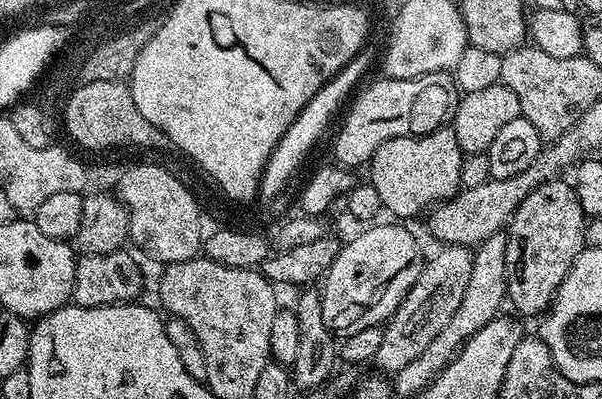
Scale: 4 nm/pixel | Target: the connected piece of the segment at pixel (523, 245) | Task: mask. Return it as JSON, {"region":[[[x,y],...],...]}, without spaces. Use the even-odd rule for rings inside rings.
{"region":[[[562,180],[540,183],[528,196],[524,196],[523,202],[505,227],[506,298],[509,305],[512,304],[519,310],[519,315],[538,316],[549,310],[564,276],[568,276],[572,264],[586,246],[586,213],[580,208],[580,200],[573,185],[569,181],[560,181]]]}

